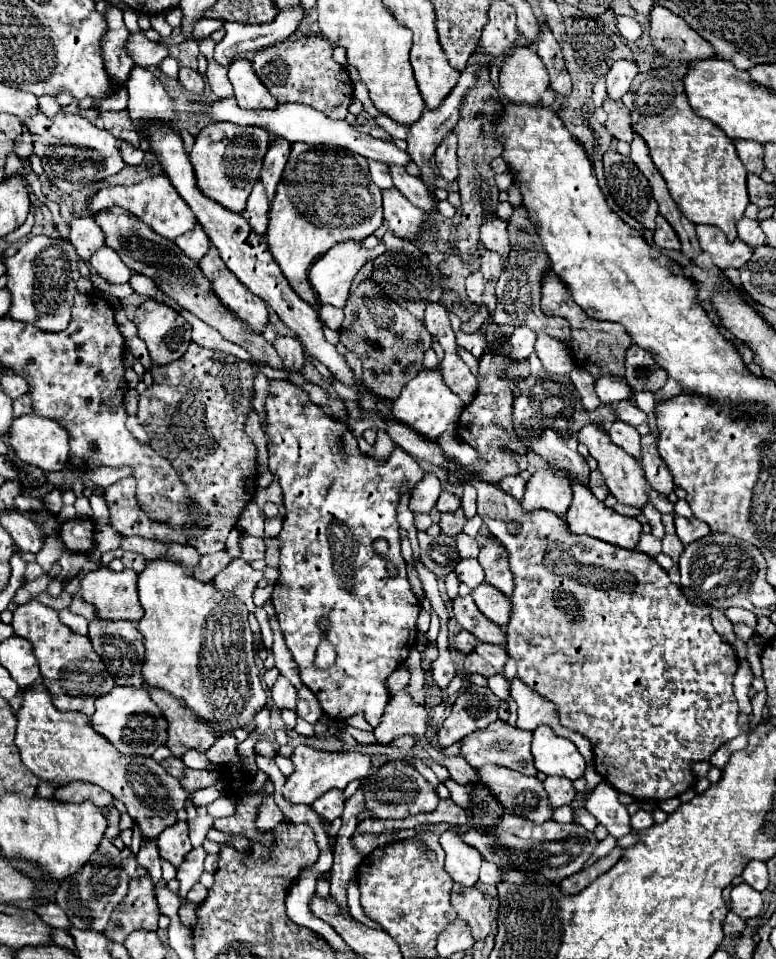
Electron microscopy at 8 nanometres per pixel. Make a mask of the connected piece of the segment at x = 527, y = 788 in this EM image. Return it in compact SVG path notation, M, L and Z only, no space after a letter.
M483 766L479 774L483 784L491 788L491 794L507 812L525 816L535 824L543 824L551 818L553 810L547 804L547 792L543 782L535 776L523 776L501 766Z

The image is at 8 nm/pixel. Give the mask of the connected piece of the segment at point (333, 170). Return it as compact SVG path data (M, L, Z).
M291 144L291 154L287 158L281 182L277 186L277 194L273 200L273 208L269 212L269 228L267 242L269 252L275 262L281 266L285 278L291 288L309 304L315 304L317 298L309 284L309 268L311 264L323 256L329 248L343 240L365 240L375 234L383 226L383 208L381 208L381 190L373 184L367 168L367 160L343 148L327 148L327 146L307 146L307 144Z

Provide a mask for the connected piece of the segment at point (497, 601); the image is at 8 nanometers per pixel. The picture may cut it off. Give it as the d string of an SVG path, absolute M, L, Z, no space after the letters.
M481 584L479 588L473 590L473 598L479 610L483 612L483 616L487 616L487 620L499 624L501 628L507 626L511 614L511 602L507 596L503 596L499 590L491 588L489 584Z

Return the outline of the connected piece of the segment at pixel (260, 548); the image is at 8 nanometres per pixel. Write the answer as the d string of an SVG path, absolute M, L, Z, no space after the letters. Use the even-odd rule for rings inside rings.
M241 534L241 558L247 562L265 558L265 538L251 538L247 534Z

